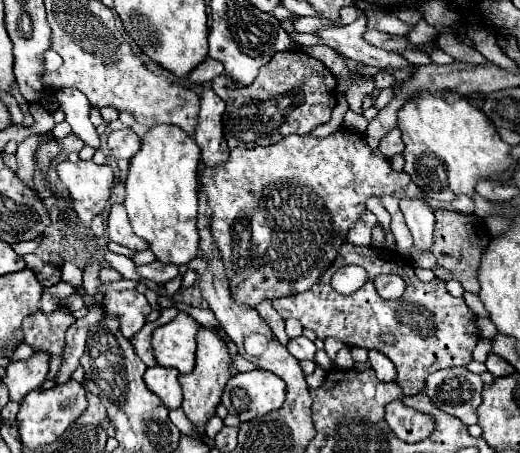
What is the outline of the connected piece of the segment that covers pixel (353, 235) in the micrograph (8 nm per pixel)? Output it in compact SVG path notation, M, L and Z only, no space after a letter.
M367 214L361 222L355 224L355 228L349 230L347 242L355 244L355 246L371 246L371 230L375 226L377 218L373 214Z

